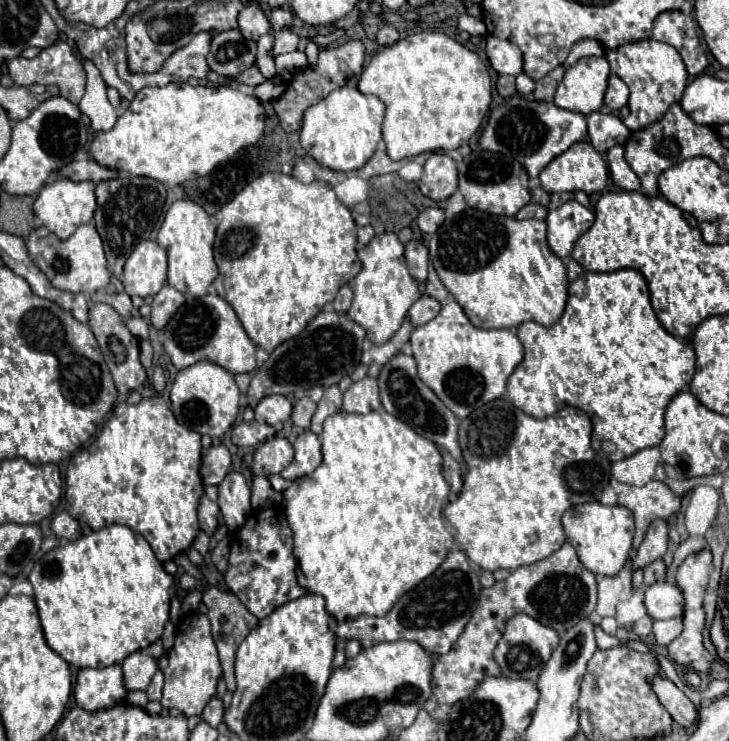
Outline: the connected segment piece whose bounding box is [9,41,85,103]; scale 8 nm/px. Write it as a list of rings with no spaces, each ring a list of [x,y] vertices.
[[[55,41],[51,47],[41,49],[41,53],[35,59],[23,59],[17,57],[9,61],[9,77],[15,81],[15,85],[59,85],[61,97],[67,97],[71,103],[79,103],[85,95],[85,71],[81,61],[73,55],[71,47],[65,41]]]

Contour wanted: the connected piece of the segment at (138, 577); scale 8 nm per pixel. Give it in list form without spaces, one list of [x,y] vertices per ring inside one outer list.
[[[109,525],[55,547],[35,563],[29,583],[33,585],[47,645],[75,667],[109,667],[159,641],[169,621],[169,603],[175,597],[173,577],[157,561],[145,537],[127,525]]]

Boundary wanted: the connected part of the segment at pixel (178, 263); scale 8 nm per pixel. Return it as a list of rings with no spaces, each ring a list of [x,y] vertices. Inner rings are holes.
[[[189,199],[175,201],[165,213],[165,221],[157,235],[157,243],[165,247],[169,253],[167,283],[183,295],[191,295],[191,297],[207,295],[209,285],[219,275],[219,269],[213,259],[213,241],[215,241],[215,223],[205,213],[205,209]]]

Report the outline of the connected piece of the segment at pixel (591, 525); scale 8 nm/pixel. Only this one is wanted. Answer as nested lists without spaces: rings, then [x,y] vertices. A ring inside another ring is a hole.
[[[599,501],[573,505],[563,515],[563,529],[569,543],[575,547],[581,563],[595,575],[617,575],[631,551],[633,541],[633,513],[621,505],[603,505]]]

